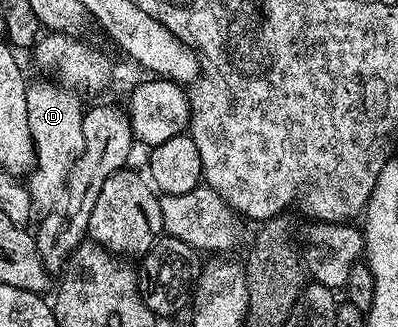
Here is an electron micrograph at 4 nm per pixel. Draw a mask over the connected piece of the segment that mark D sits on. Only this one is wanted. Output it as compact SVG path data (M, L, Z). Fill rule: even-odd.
M53 83L57 85L33 85L30 84L27 88L27 123L31 127L31 139L33 140L33 146L35 147L35 163L33 164L33 172L28 174L27 177L27 188L29 190L30 195L33 197L34 206L38 210L45 209L44 211L49 211L54 208L64 198L65 196L65 185L69 181L69 172L73 169L73 164L77 162L79 159L79 155L83 151L83 143L85 140L83 139L83 119L85 118L83 112L83 104L81 105L81 101L76 92L74 90L66 87L61 83Z

